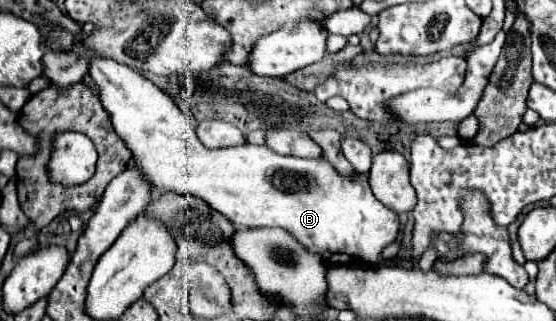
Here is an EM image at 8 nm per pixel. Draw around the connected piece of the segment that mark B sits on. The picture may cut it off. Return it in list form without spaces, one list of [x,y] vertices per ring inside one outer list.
[[[92,54],[88,74],[100,90],[100,102],[104,110],[110,114],[116,134],[124,140],[126,148],[130,148],[132,158],[138,164],[138,170],[142,172],[142,178],[146,178],[146,182],[154,192],[176,192],[176,194],[196,196],[216,212],[224,214],[234,226],[286,228],[308,250],[314,250],[318,254],[342,252],[348,256],[356,256],[368,264],[380,264],[380,266],[388,264],[386,260],[380,258],[380,252],[384,246],[396,240],[400,220],[398,214],[394,214],[382,202],[376,200],[368,180],[362,174],[354,174],[352,178],[342,178],[324,158],[304,160],[304,158],[280,156],[266,146],[254,146],[250,142],[216,150],[204,148],[198,142],[196,130],[192,128],[190,120],[182,114],[180,106],[132,66],[126,66],[122,62],[116,62],[100,54]]]

